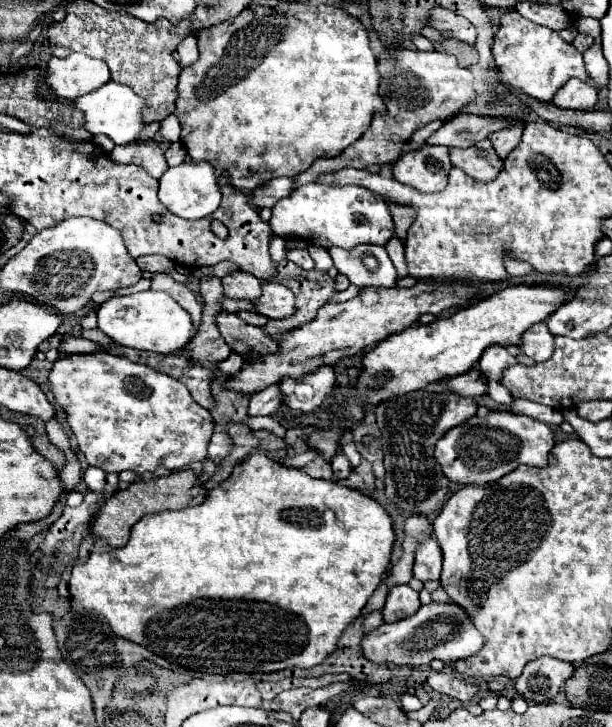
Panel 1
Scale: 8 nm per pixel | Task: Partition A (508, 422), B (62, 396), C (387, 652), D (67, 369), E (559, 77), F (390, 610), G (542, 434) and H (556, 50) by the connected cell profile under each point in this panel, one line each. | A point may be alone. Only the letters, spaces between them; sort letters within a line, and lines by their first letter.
A G
B D
C
E H
F

